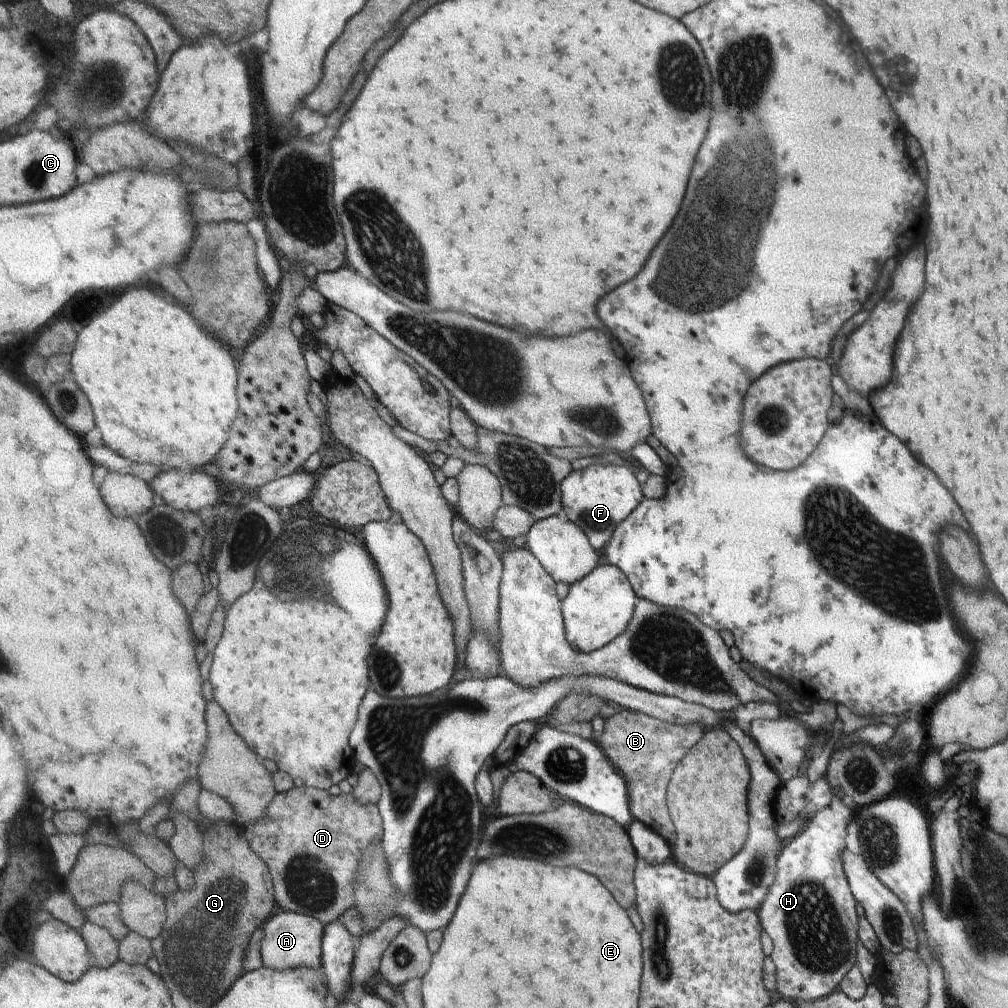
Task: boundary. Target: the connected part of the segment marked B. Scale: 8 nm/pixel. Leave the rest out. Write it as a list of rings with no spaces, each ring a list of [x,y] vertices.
[[[625,710],[605,720],[605,729],[596,741],[618,772],[626,778],[630,788],[630,809],[635,818],[663,836],[672,848],[676,843],[677,831],[668,806],[667,786],[675,768],[702,738],[704,730],[697,723],[678,725],[661,721],[646,712]]]

